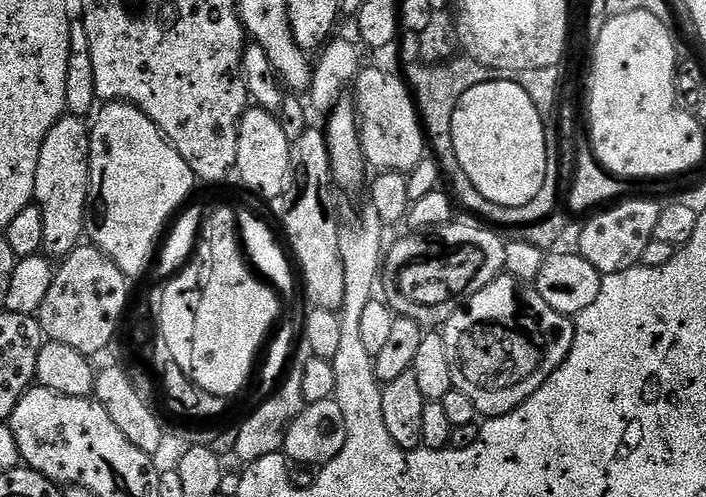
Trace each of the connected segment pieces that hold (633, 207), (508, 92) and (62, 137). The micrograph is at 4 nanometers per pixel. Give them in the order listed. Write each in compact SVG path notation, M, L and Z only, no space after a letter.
M630 199L617 203L617 208L612 208L609 212L597 211L592 217L597 216L582 227L578 254L586 258L586 262L590 262L590 266L594 266L594 270L598 270L601 277L637 267L642 258L642 250L646 250L646 246L653 239L661 205L652 200Z
M492 81L466 90L466 94L462 95L458 106L454 110L453 134L454 151L458 158L458 166L462 166L462 170L466 170L466 178L470 178L470 182L474 182L474 190L478 190L478 194L482 194L482 198L486 198L503 208L517 208L518 206L526 206L526 202L534 202L538 190L542 190L542 182L546 182L546 134L544 133L544 123L539 116L538 109L531 102L530 95L526 94L526 90L522 86L516 85L514 81Z
M63 115L46 134L36 171L35 203L42 214L43 251L52 258L63 258L81 243L85 235L84 212L88 209L89 125L81 117Z

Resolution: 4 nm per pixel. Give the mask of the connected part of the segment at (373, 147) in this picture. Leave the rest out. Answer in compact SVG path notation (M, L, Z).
M361 67L354 81L354 103L360 121L360 148L369 169L409 174L426 156L426 137L415 99L405 81L384 68Z

